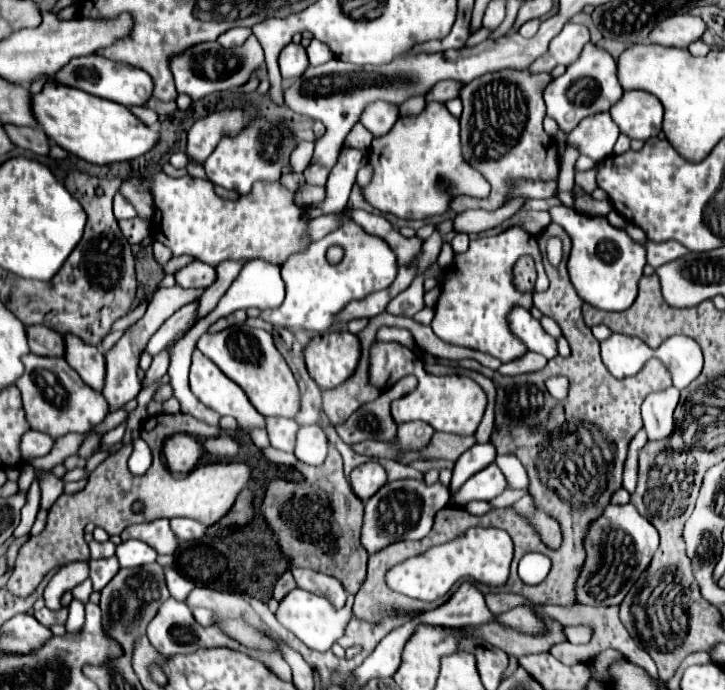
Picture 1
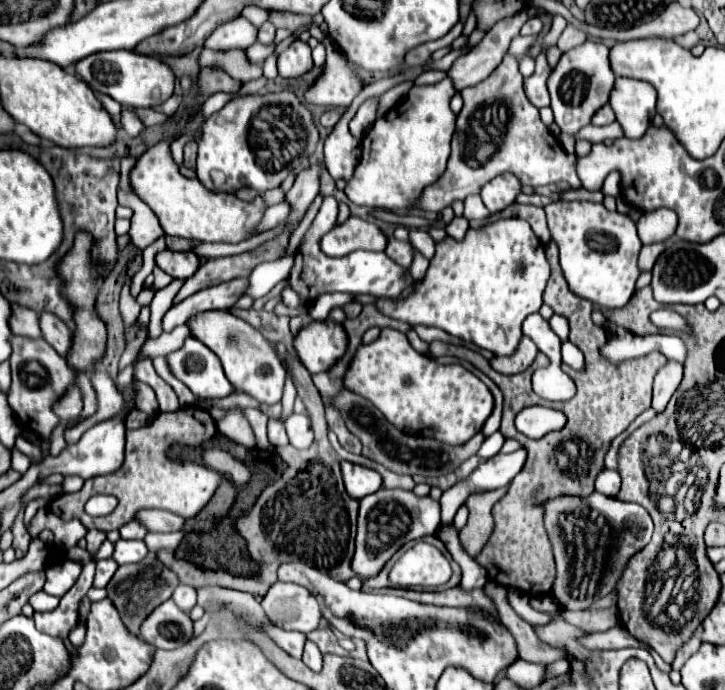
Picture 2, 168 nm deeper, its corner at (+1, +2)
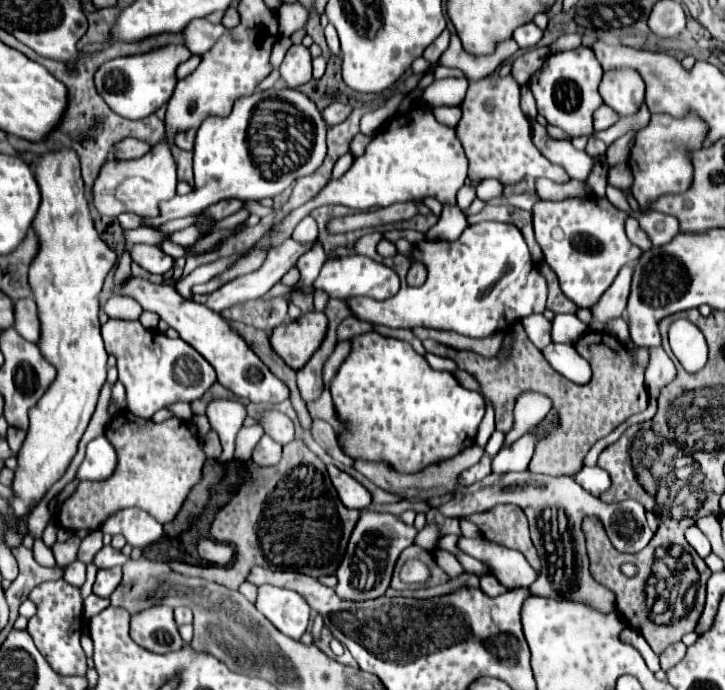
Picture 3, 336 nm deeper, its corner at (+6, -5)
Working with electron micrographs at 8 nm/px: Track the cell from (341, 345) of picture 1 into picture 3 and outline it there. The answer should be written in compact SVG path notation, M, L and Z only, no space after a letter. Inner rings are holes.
M322 312L302 314L298 320L278 326L270 334L274 352L294 370L306 366L314 352L322 346L328 330L328 320Z

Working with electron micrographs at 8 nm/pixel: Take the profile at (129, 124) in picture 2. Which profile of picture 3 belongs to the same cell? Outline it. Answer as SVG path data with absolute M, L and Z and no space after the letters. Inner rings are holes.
M124 138L116 144L116 158L130 160L130 158L140 158L150 150L150 146L138 138Z

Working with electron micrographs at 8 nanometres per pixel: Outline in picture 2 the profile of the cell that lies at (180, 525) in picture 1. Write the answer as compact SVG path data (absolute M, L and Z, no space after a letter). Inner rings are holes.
M145 509L135 515L135 521L139 521L149 533L181 531L183 523L185 523L183 517L169 513L169 511L161 511L161 509Z

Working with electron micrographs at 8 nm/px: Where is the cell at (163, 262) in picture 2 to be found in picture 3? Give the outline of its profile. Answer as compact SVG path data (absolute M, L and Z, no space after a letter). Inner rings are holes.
M134 244L130 248L132 252L132 260L136 264L140 264L144 270L152 272L152 274L166 274L174 268L174 260L164 254L158 246L148 246L148 244Z

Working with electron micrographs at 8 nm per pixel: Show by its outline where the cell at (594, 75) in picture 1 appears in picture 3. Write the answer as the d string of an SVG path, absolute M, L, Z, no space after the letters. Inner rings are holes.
M586 46L574 48L570 52L552 54L538 74L530 78L530 90L536 98L538 114L542 114L548 124L558 126L564 130L566 138L576 136L590 136L592 128L592 114L600 108L602 98L598 94L598 86L602 80L602 66L598 64L594 52Z

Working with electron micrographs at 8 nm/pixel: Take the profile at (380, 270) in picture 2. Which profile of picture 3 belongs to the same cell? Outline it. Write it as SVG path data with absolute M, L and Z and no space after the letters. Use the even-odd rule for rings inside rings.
M356 256L356 258L328 258L312 286L316 290L324 290L330 298L340 298L340 300L348 300L352 296L388 300L396 294L396 290L400 288L400 282L398 282L398 274L392 268L368 256Z

